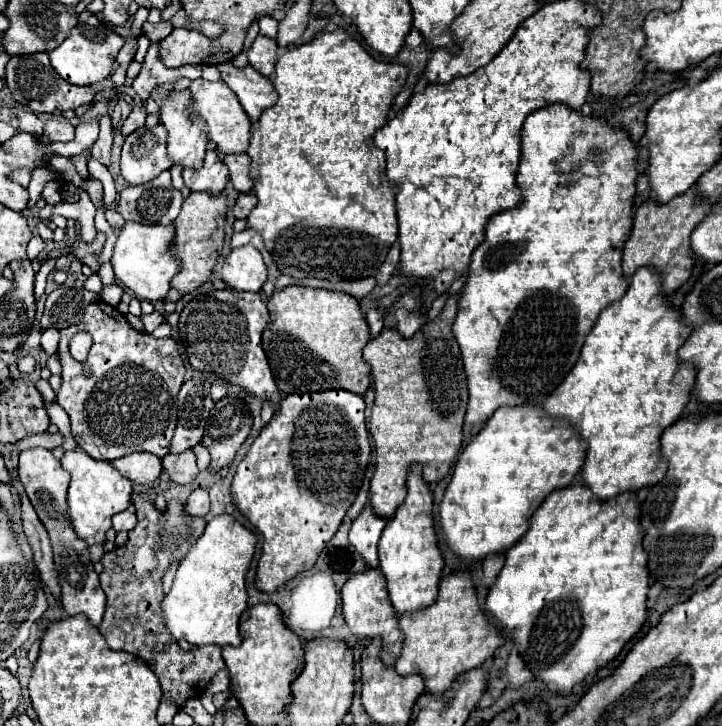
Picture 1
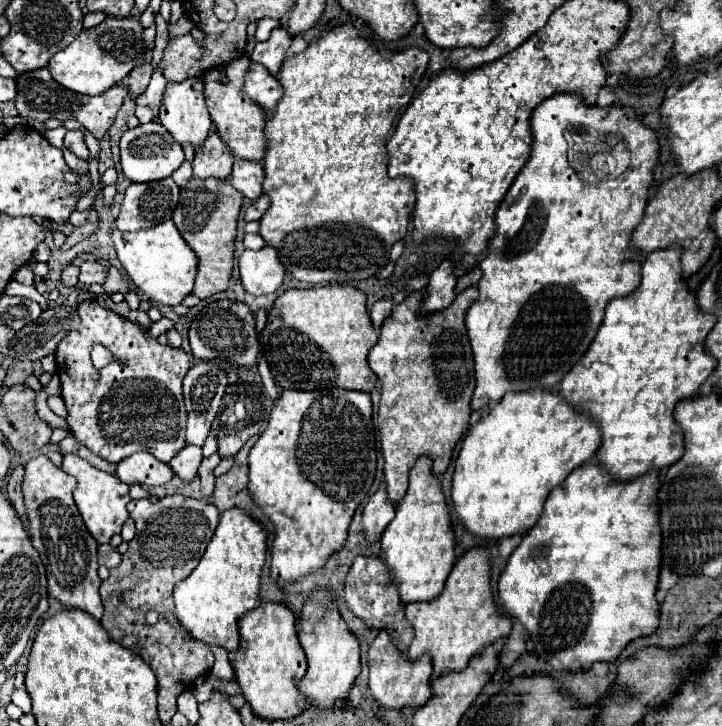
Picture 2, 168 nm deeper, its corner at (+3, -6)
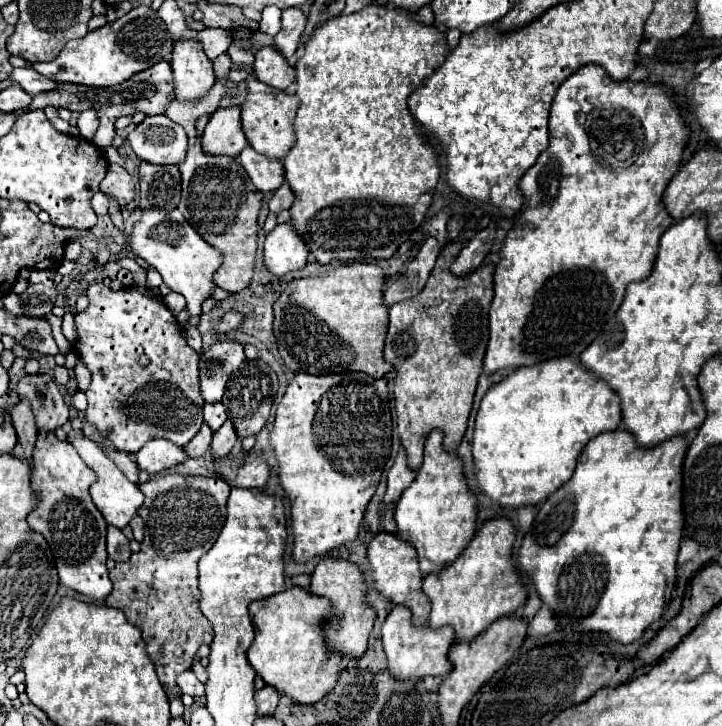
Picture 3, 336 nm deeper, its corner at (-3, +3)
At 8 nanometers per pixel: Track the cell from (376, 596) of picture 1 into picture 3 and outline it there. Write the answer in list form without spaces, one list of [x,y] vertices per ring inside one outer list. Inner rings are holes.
[[[383,530],[371,540],[367,556],[369,556],[369,564],[373,568],[375,588],[385,598],[389,598],[391,602],[411,608],[413,624],[417,624],[417,626],[427,624],[427,620],[429,620],[429,598],[421,590],[423,576],[421,576],[421,570],[417,564],[417,552],[413,552],[413,548],[409,548],[409,544],[405,544],[405,540],[397,540],[397,534]]]

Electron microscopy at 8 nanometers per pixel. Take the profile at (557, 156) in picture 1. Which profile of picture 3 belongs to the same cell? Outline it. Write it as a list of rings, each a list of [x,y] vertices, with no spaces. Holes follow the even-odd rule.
[[[585,64],[559,86],[549,116],[549,148],[541,152],[539,160],[527,170],[527,174],[519,184],[525,196],[525,208],[523,214],[519,216],[519,224],[507,234],[507,240],[501,248],[501,262],[495,270],[495,298],[489,310],[489,344],[483,360],[485,372],[497,372],[515,366],[531,366],[535,362],[553,356],[567,356],[567,354],[579,356],[583,348],[587,348],[595,340],[595,336],[603,330],[603,326],[609,322],[609,318],[615,316],[617,308],[621,306],[625,288],[631,282],[645,280],[653,268],[655,256],[659,252],[659,238],[673,224],[673,218],[665,210],[661,198],[673,174],[679,170],[687,140],[689,140],[689,128],[681,118],[679,106],[667,96],[665,86],[661,84],[633,82],[633,80],[615,82],[599,64]]]

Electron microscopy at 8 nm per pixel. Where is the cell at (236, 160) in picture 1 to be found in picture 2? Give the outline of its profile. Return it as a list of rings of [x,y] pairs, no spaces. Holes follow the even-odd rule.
[[[235,159],[233,171],[229,177],[231,185],[243,193],[247,199],[257,199],[261,191],[261,181],[263,181],[263,165],[255,161],[245,161],[245,159]]]

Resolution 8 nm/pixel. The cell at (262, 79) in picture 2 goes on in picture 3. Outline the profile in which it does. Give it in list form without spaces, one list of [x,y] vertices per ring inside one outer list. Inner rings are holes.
[[[273,46],[257,50],[253,68],[259,82],[265,82],[267,86],[273,86],[277,90],[285,90],[295,80],[295,68]]]

